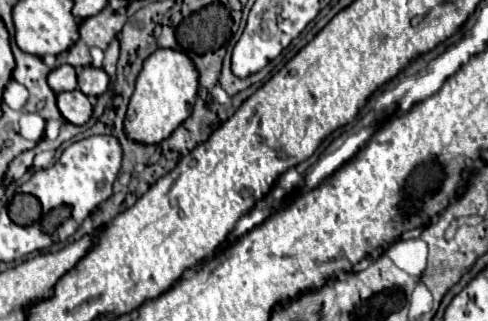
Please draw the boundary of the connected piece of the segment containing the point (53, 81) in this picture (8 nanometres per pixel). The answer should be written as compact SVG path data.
M60 65L48 75L48 85L54 93L74 91L76 89L76 71L72 65Z

